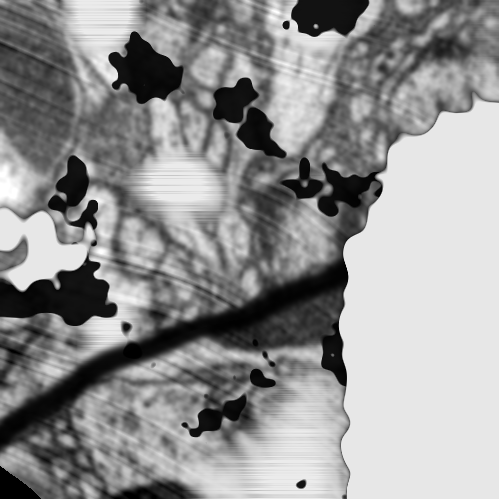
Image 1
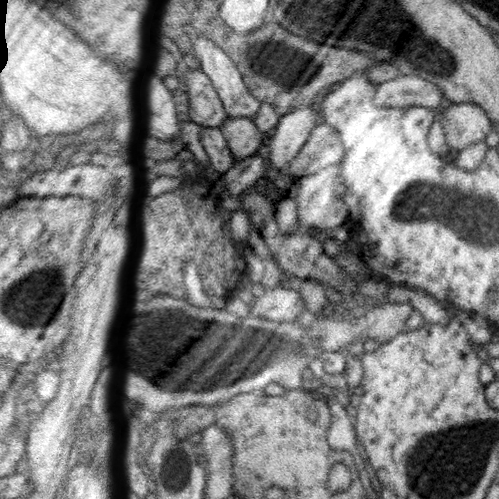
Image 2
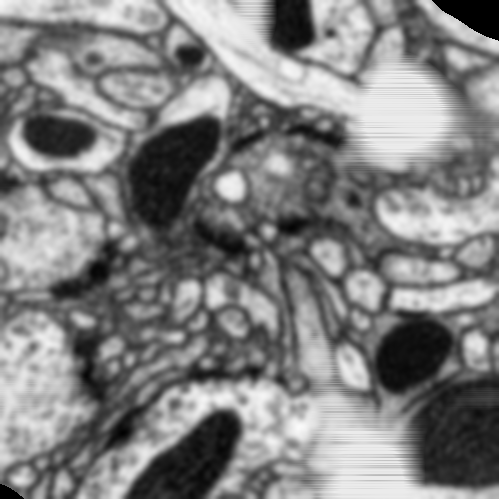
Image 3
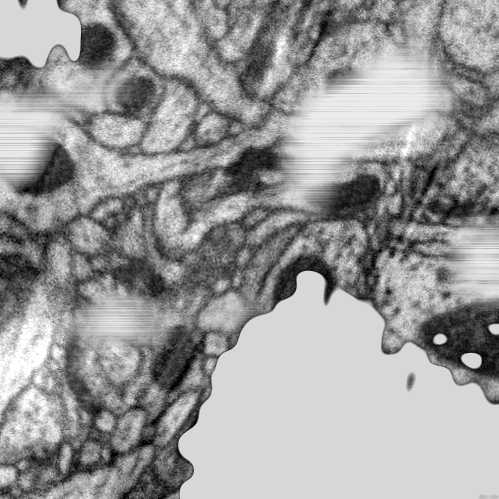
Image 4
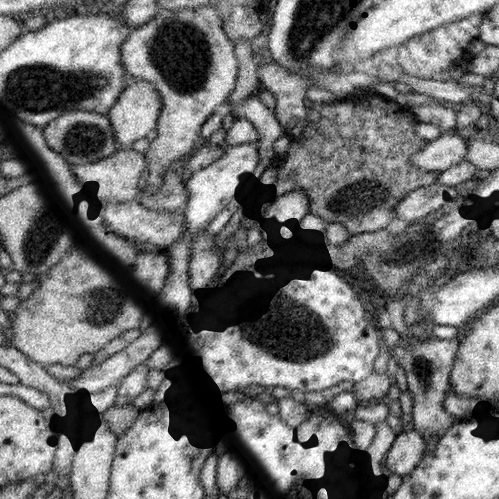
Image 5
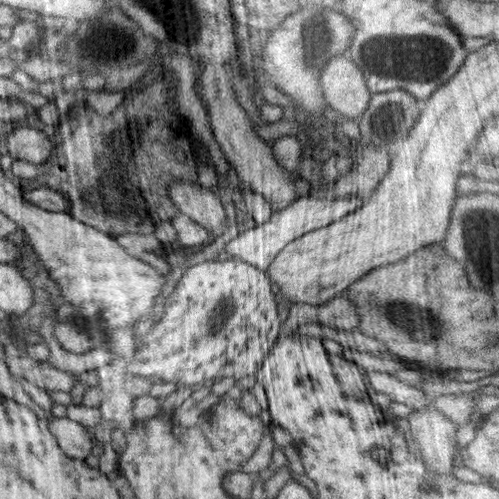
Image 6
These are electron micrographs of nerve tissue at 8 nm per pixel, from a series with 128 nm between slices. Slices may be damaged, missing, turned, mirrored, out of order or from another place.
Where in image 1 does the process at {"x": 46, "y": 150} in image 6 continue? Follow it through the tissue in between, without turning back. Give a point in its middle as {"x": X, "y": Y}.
{"x": 195, "y": 126}

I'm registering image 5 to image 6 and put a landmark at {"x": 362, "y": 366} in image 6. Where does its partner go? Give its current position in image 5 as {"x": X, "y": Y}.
{"x": 150, "y": 352}

